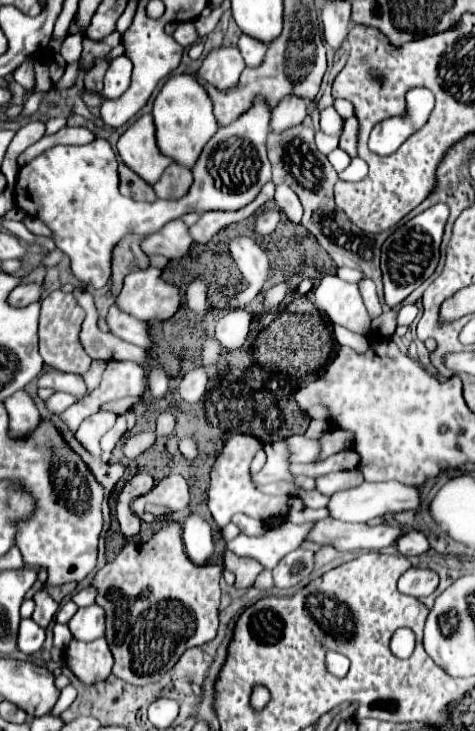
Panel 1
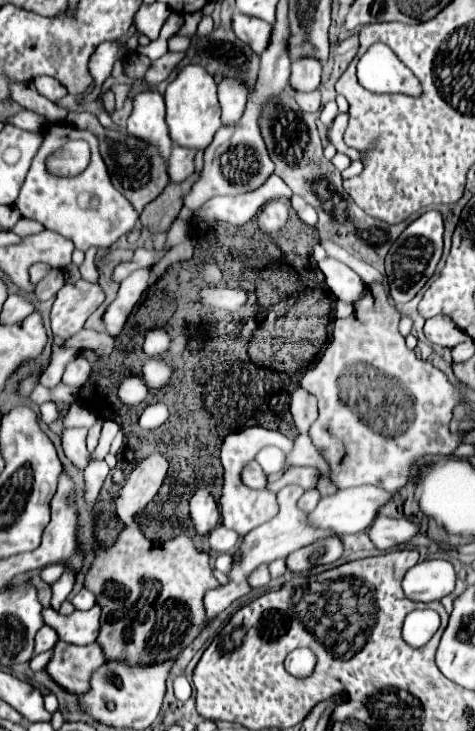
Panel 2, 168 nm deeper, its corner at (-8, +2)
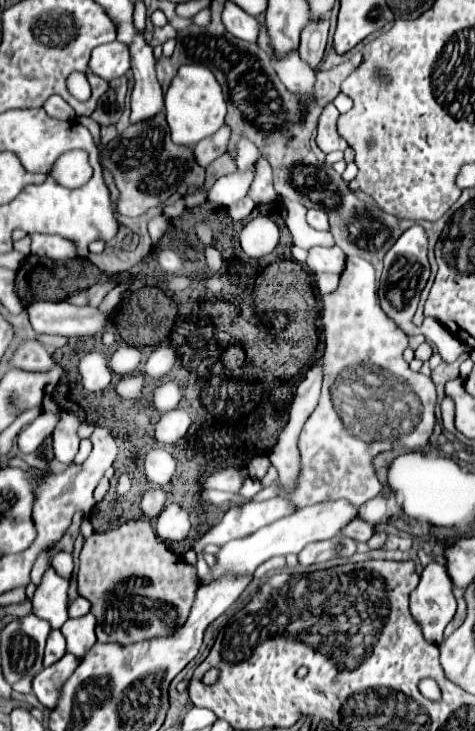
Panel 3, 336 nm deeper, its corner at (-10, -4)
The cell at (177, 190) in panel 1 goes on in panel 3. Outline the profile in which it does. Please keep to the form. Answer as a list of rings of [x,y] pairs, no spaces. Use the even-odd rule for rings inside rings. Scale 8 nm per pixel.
[[[222,126],[216,134],[212,134],[210,138],[204,138],[202,142],[198,142],[194,146],[194,154],[196,160],[200,162],[200,166],[208,166],[212,160],[216,160],[218,156],[222,156],[228,148],[228,140],[230,140],[230,126]]]

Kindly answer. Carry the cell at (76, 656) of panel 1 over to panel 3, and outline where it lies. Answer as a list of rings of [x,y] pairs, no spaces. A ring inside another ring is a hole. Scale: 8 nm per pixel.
[[[66,654],[54,666],[44,668],[32,680],[32,690],[44,708],[52,710],[56,706],[56,694],[60,694],[60,686],[64,684],[64,678],[68,678],[68,674],[72,674],[72,670],[76,668],[76,662],[80,662],[76,656]]]

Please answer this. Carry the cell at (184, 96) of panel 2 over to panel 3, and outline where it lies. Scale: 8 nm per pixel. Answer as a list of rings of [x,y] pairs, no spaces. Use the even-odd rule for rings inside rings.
[[[196,64],[180,66],[178,74],[170,82],[170,88],[166,90],[164,106],[166,106],[166,120],[172,132],[172,142],[184,146],[196,146],[196,142],[212,136],[224,124],[226,116],[226,102],[218,80],[206,66]]]

